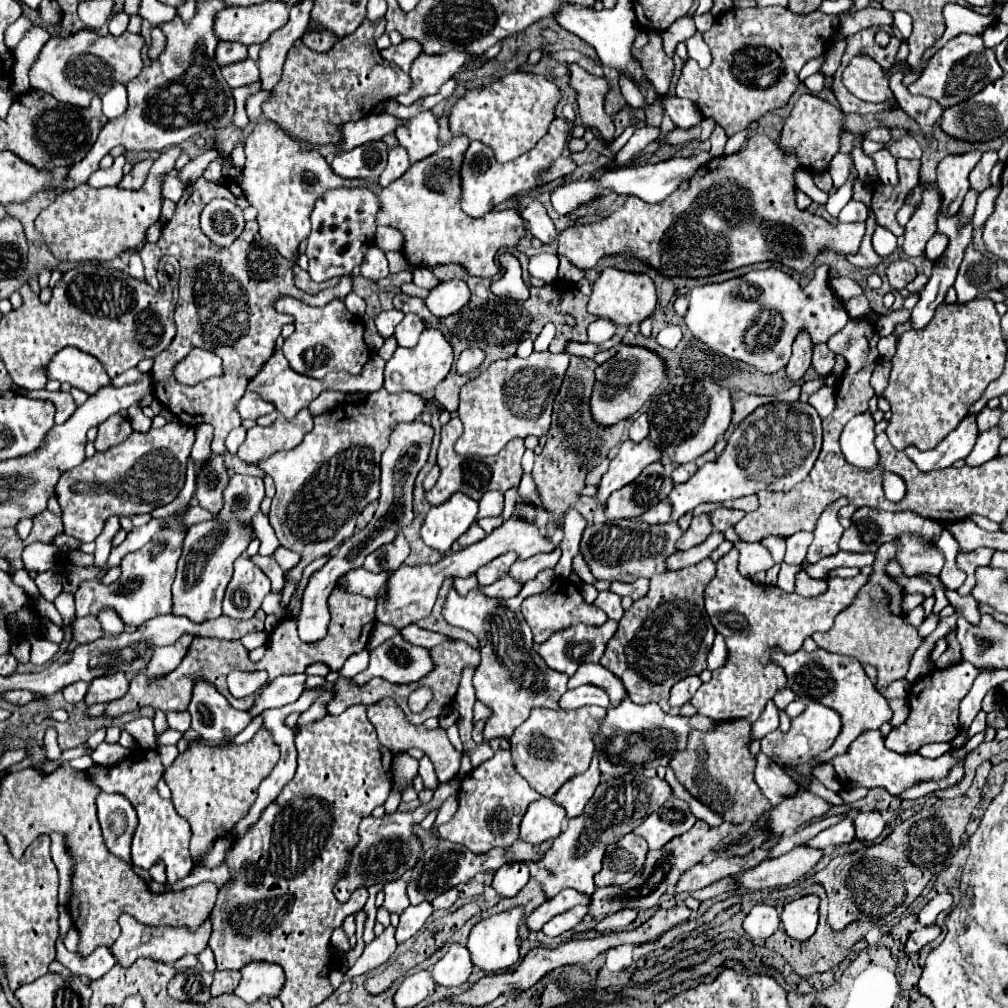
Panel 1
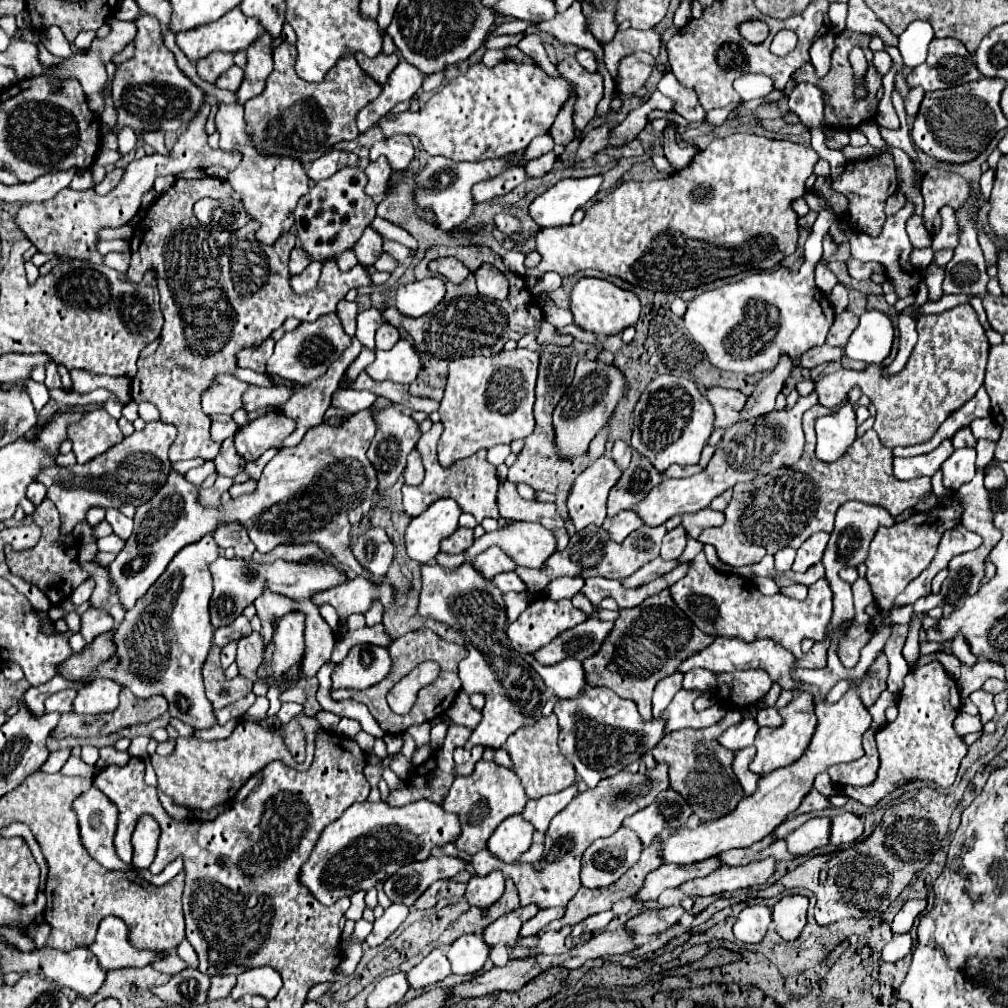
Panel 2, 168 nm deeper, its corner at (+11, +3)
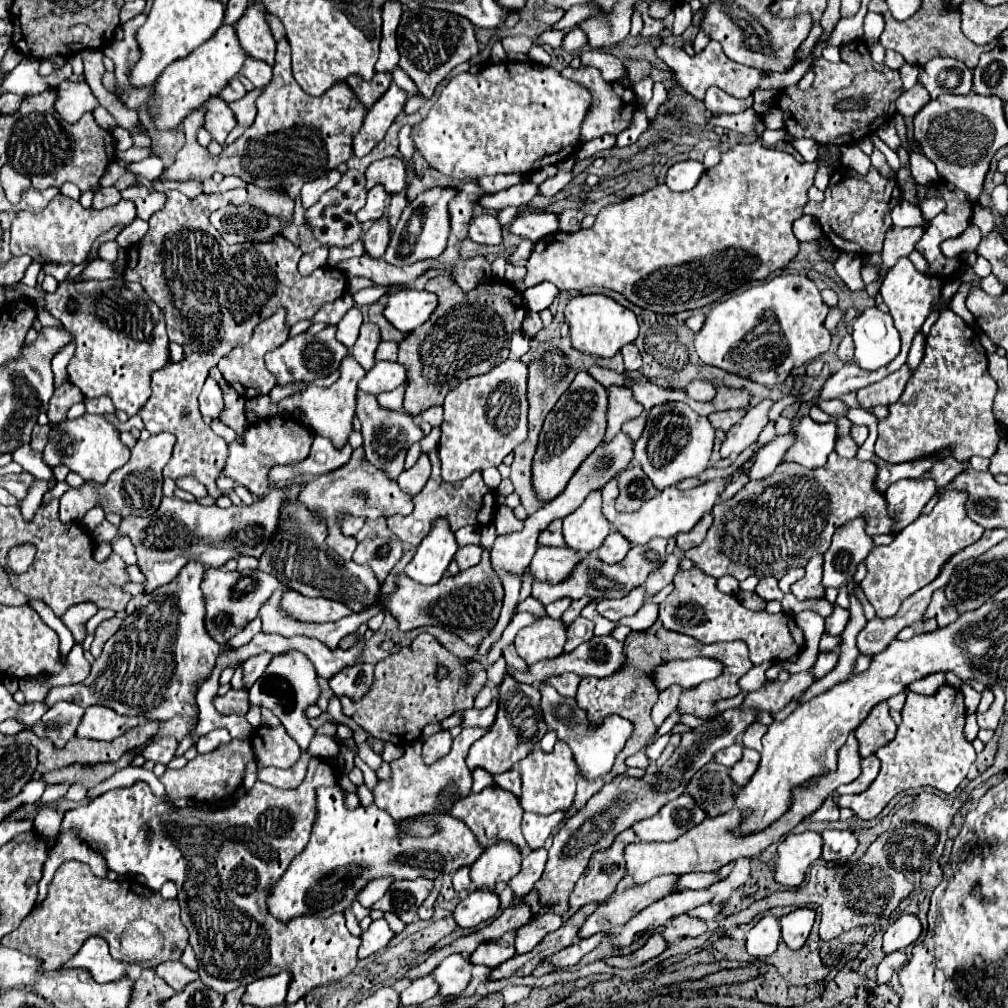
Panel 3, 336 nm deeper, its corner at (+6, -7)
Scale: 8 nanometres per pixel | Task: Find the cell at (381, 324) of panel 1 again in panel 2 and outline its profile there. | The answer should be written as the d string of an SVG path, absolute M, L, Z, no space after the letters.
M376 308L364 310L358 314L358 328L356 328L356 338L364 348L374 348L374 334L376 330L384 324L382 312Z

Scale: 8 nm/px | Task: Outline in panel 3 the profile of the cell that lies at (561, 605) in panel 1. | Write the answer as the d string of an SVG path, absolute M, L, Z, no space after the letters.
M545 616L517 632L515 648L527 664L535 664L537 660L559 656L563 652L565 640L567 640L565 622L561 618L553 620Z

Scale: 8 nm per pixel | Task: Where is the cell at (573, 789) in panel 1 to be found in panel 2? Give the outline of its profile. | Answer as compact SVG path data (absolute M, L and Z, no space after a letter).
M576 784L558 792L558 794L550 794L550 796L538 798L538 800L528 800L522 816L526 822L530 822L534 826L536 832L546 832L550 820L558 812L562 812L574 796L576 796Z

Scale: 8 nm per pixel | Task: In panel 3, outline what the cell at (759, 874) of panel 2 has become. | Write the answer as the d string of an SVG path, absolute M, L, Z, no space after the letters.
M709 888L703 890L681 890L681 892L673 892L665 898L661 898L659 902L651 904L649 908L645 908L643 912L639 912L637 916L633 916L633 920L629 920L629 924L625 924L619 934L613 936L613 946L629 946L631 940L635 940L639 934L645 932L653 932L659 926L665 926L673 916L679 914L687 914L689 910L711 902L715 896L709 892Z

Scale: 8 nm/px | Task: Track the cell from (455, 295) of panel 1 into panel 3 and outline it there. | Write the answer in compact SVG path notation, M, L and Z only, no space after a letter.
M403 290L389 296L385 318L401 332L413 332L417 326L429 320L437 308L437 294L427 290Z

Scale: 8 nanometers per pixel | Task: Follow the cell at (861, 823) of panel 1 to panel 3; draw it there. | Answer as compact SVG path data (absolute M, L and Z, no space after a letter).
M825 830L823 834L823 860L845 860L857 850L857 834L851 830Z

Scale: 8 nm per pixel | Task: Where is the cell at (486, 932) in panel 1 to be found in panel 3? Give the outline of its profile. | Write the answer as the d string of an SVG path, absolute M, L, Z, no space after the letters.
M451 954L449 958L445 958L433 970L433 976L441 984L439 994L443 996L461 994L471 982L471 970L473 970L473 962L465 954Z

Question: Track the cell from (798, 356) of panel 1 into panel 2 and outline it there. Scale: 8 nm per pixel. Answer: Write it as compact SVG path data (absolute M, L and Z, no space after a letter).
M782 356L778 366L766 378L762 378L756 384L754 392L748 396L748 402L740 412L740 422L770 414L774 410L774 400L782 390L784 380L790 376L790 370L792 370L792 360L788 356Z

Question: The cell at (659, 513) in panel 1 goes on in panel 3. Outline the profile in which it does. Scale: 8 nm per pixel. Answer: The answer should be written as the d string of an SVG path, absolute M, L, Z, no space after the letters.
M611 532L611 534L605 538L605 542L597 548L595 554L597 554L601 560L605 560L605 562L615 564L615 562L621 562L621 560L627 556L629 548L631 548L631 542L629 542L625 536L621 536L619 532Z

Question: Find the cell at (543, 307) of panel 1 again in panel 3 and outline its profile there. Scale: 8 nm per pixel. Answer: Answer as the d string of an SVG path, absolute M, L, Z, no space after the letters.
M451 274L437 276L427 282L427 290L435 292L439 296L439 306L433 312L433 316L421 326L409 332L401 342L399 342L399 358L397 362L405 364L409 368L409 384L405 392L405 402L403 408L407 414L417 416L423 410L443 404L445 396L449 390L453 390L461 380L473 376L473 374L485 374L493 370L497 364L505 362L509 358L509 346L511 346L511 336L513 332L523 328L525 320L525 304L523 304L523 294L515 286L507 286L505 282L493 280L493 284L479 284L477 288L463 292Z

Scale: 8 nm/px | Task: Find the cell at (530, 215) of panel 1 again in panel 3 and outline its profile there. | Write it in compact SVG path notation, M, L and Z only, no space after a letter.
M491 214L475 216L473 224L469 226L469 238L479 244L501 244L503 242L503 228L499 220Z

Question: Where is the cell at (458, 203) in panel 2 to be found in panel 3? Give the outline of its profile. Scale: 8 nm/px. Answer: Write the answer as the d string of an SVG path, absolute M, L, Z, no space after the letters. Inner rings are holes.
M433 186L425 192L421 192L415 200L407 202L407 208L403 210L403 216L397 224L397 230L389 242L389 248L385 252L385 260L389 264L395 264L395 266L405 266L405 264L413 264L417 260L425 260L425 258L437 258L439 254L443 254L443 250L447 248L447 238L449 238L449 232L451 232L451 220L449 220L449 202L457 196L457 190L455 188L449 188L449 186ZM417 216L419 222L421 222L421 230L419 234L409 234L407 232L407 224L409 220Z

